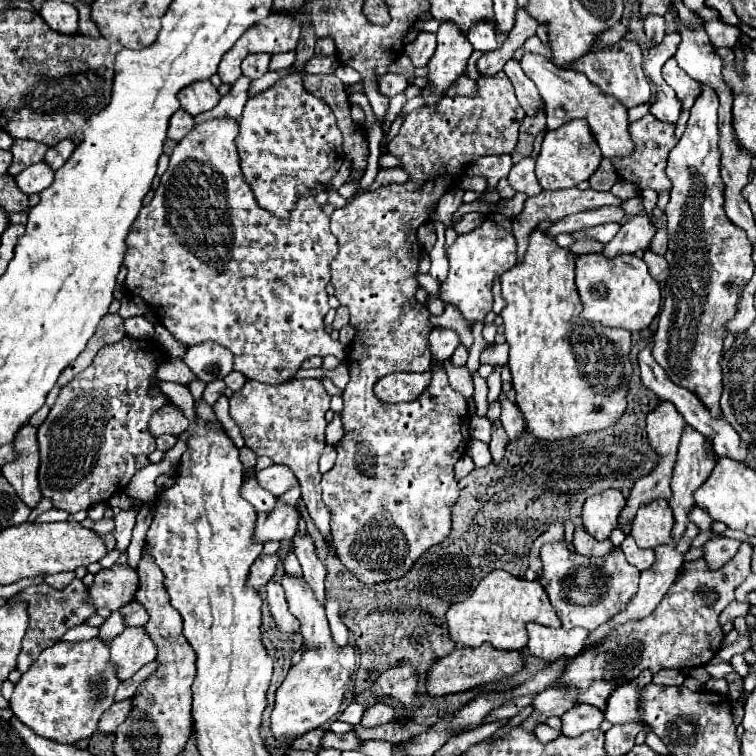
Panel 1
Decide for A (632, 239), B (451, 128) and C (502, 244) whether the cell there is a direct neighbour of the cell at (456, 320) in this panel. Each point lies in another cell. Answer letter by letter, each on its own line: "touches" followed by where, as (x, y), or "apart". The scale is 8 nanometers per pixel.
A: apart
B: touches (431, 321)
C: touches (458, 310)

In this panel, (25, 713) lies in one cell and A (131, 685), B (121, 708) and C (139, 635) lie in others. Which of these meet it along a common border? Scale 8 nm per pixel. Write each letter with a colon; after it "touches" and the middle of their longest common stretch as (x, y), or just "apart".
A: touches (116, 690)
B: touches (102, 716)
C: touches (113, 663)

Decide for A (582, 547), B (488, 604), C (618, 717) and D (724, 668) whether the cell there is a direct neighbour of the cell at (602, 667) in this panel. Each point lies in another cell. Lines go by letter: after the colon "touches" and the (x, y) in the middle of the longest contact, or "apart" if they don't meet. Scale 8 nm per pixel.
A: apart
B: apart
C: touches (625, 682)
D: touches (710, 660)

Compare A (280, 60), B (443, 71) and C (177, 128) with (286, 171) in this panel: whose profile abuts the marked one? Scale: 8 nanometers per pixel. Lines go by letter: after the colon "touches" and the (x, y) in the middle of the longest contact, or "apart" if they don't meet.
A: touches (294, 60)
B: apart
C: apart

